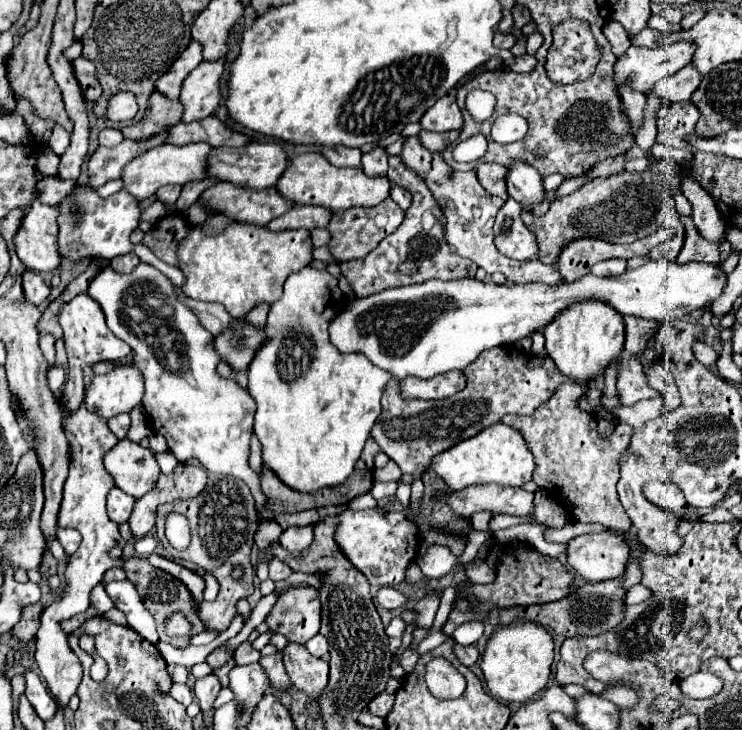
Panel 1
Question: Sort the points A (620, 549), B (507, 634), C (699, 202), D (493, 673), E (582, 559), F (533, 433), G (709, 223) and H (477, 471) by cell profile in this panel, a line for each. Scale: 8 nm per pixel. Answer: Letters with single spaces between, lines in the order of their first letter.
A E
B D
C G
F
H

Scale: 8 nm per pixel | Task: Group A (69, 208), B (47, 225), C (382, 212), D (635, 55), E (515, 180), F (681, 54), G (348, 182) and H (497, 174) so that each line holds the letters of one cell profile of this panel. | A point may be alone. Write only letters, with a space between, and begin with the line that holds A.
A
B
C
D F
E
G
H

